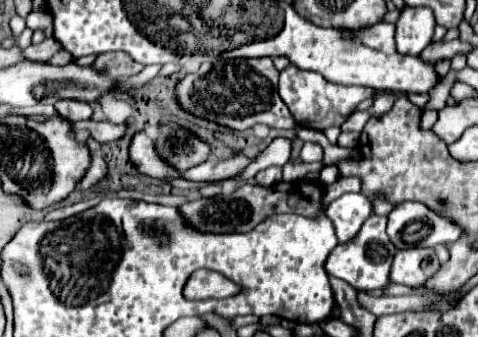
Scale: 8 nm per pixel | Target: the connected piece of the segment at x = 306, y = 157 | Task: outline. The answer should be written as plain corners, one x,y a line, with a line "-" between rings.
304,142
304,148
300,152
302,162
318,162
318,160
322,160
322,156
324,156
324,150
322,150
320,144
316,144
316,142

